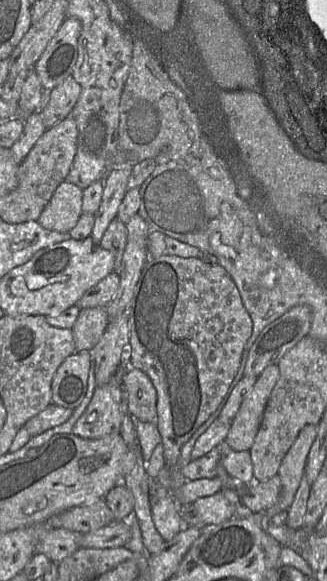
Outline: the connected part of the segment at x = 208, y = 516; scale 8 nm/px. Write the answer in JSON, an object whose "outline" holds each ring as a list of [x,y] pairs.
{"outline":[[[222,489],[214,495],[199,498],[180,508],[184,526],[204,528],[220,524],[235,516],[240,496],[232,489]]]}

